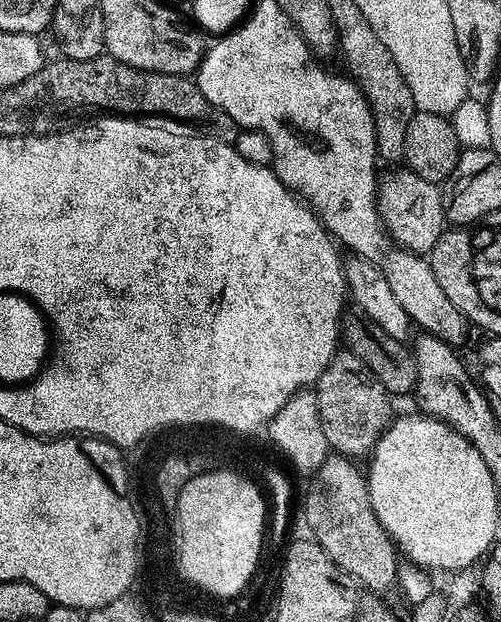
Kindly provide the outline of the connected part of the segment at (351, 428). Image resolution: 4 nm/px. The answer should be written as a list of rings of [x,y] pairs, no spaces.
[[[338,352],[331,364],[315,384],[319,420],[323,424],[323,436],[327,436],[330,451],[357,460],[360,454],[368,455],[376,446],[382,430],[390,421],[391,395],[379,384],[379,380],[353,354]]]

